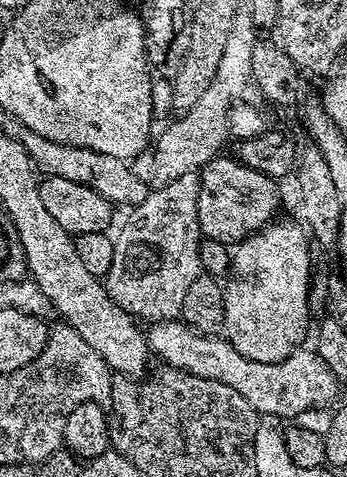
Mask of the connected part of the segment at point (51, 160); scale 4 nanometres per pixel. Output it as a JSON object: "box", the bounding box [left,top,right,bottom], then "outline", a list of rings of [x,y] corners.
{"box":[25,132,149,206],"outline":[[[36,132],[26,133],[25,147],[31,163],[35,165],[36,173],[44,177],[56,176],[57,178],[69,178],[69,182],[81,182],[97,190],[97,194],[101,194],[115,206],[119,204],[142,206],[145,202],[149,191],[148,181],[136,178],[130,163],[113,158],[113,154],[101,154],[97,150],[53,142]]]}

